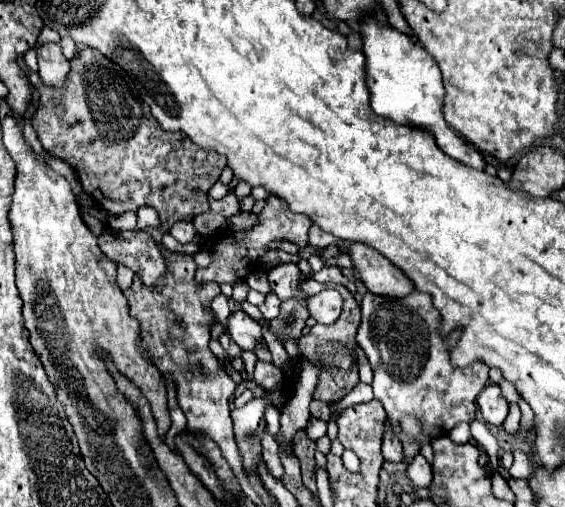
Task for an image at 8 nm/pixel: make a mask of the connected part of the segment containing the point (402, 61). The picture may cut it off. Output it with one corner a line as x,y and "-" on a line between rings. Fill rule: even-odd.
363,16
359,20
361,26
361,38
363,38
363,54
365,54
365,78
371,98
371,108
377,116
389,118
397,124
407,126
423,126
429,130
439,148
449,157
483,170
485,160
479,154
479,150
473,150
471,144
467,144
455,131
447,126
443,120
441,104
443,104
443,82
441,72
433,56
429,56
417,42
413,42
407,34
373,20
371,16

